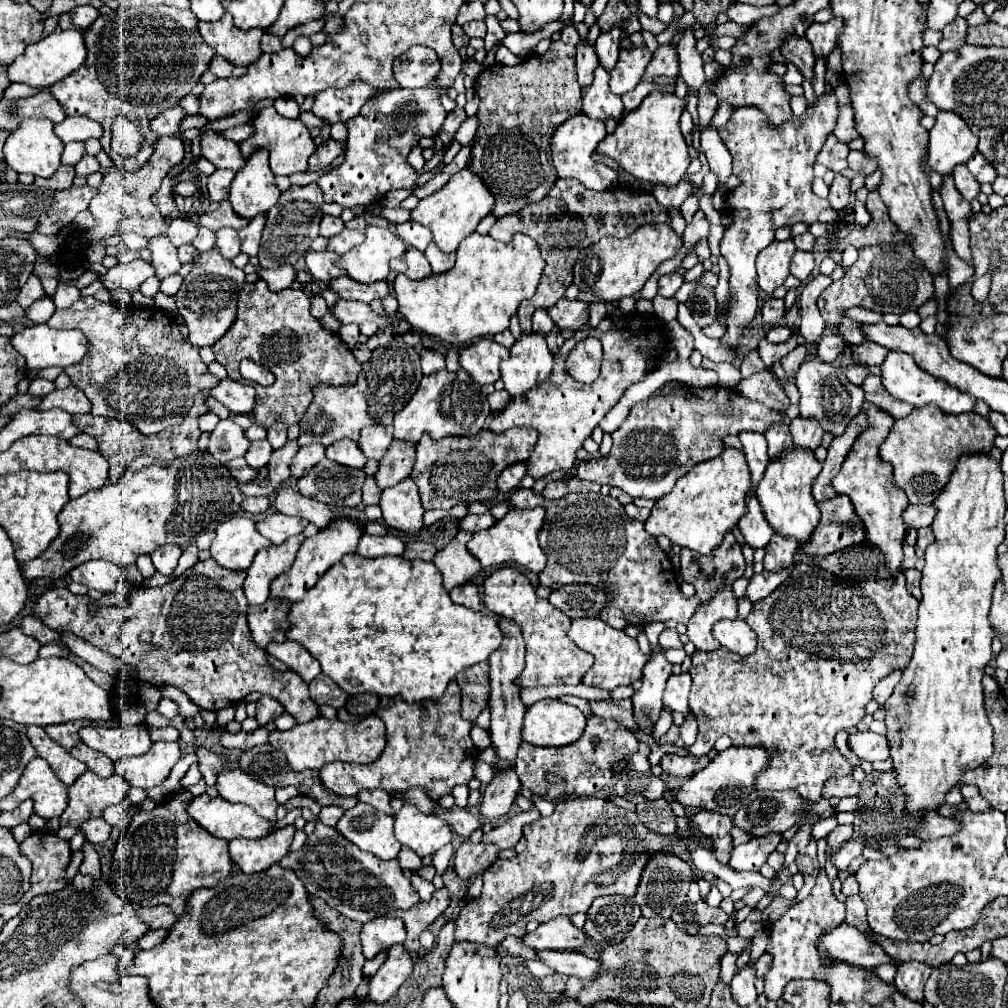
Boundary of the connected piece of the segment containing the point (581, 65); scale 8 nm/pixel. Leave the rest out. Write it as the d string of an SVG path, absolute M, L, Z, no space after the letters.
M581 23L581 25L575 25L579 35L581 35L581 43L577 45L577 77L579 77L579 87L583 89L583 93L587 91L587 85L591 83L591 77L593 77L593 71L597 67L597 57L595 57L595 49L593 47L587 47L585 45L585 35L587 35L587 27Z

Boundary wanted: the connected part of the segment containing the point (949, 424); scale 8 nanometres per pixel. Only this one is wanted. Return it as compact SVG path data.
M935 405L915 407L907 417L895 419L887 439L879 447L881 459L893 465L893 483L909 497L911 505L931 505L945 487L949 475L955 469L959 455L967 449L989 451L997 433L991 423L977 413L963 413L961 417L949 417L939 413Z

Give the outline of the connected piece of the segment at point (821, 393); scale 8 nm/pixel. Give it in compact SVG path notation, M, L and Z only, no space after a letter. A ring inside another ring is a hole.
M805 361L795 377L795 385L801 393L799 399L799 415L805 419L817 419L825 433L831 433L833 437L839 437L851 419L861 411L863 405L863 389L849 383L843 371L831 363L823 361Z

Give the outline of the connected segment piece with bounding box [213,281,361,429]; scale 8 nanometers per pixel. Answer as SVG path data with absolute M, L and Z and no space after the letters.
M265 281L245 283L237 301L239 311L235 323L223 335L223 341L217 341L213 345L215 361L227 369L231 379L243 381L239 373L241 359L251 359L267 367L277 377L271 387L261 387L253 383L257 391L253 417L265 429L273 425L273 417L277 413L283 421L287 421L287 425L299 423L313 399L315 385L353 383L361 371L361 365L355 361L351 349L339 339L339 335L325 329L309 313L309 303L309 295L299 289L273 293L269 291Z

